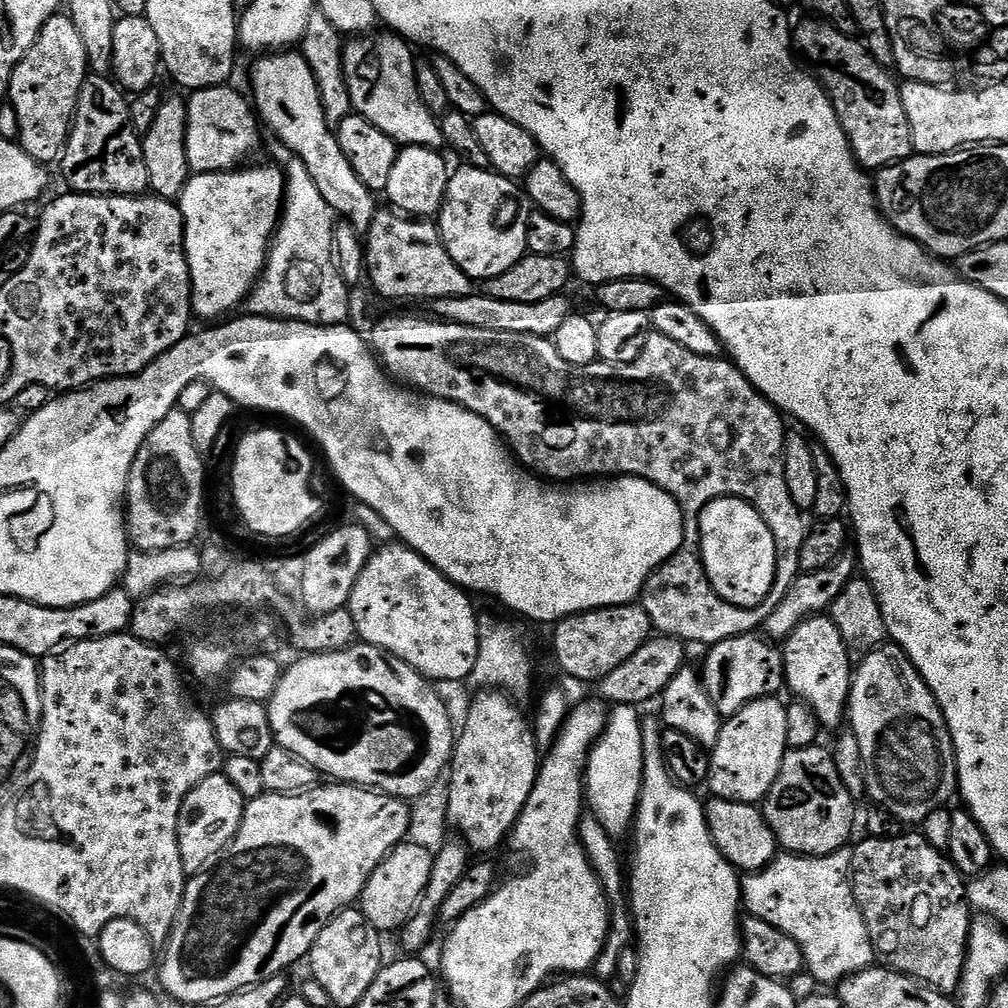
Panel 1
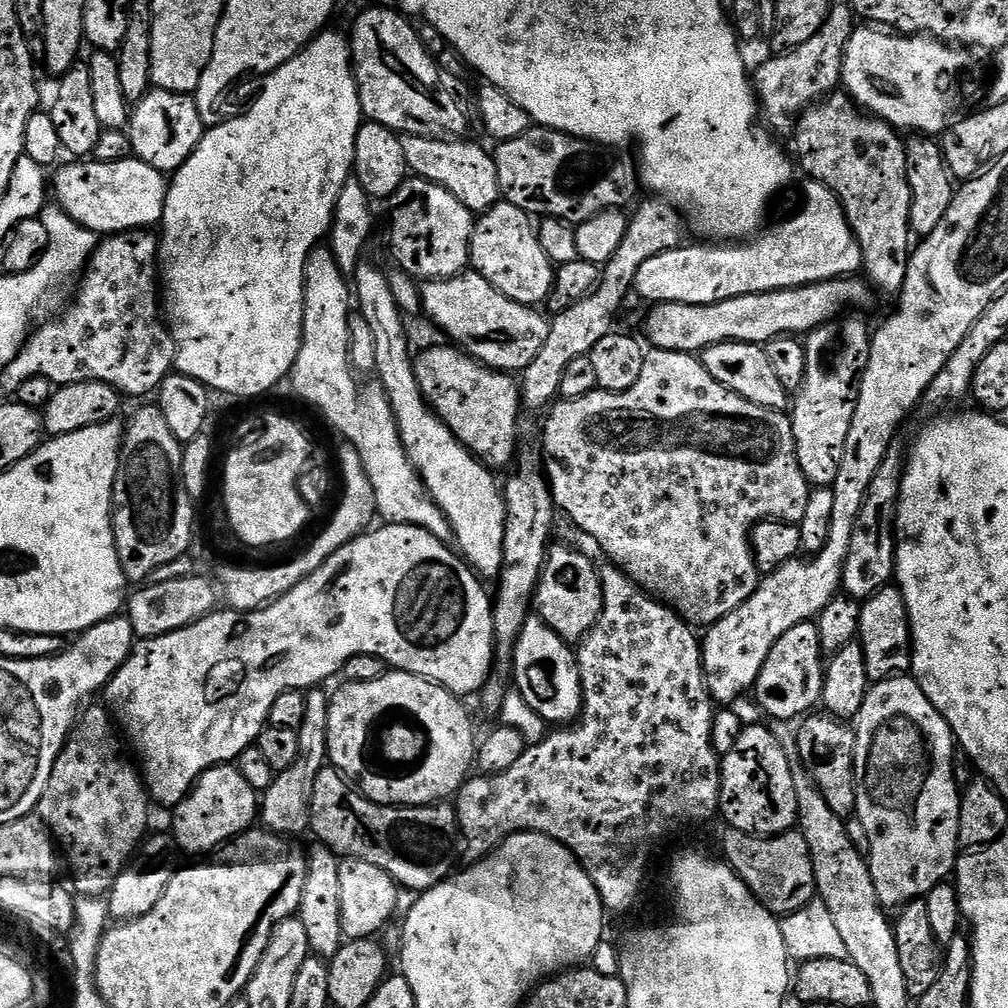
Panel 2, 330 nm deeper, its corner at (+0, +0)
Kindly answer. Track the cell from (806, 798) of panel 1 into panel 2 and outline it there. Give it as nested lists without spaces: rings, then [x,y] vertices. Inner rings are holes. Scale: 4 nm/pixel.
[[[809,714],[799,721],[796,728],[796,745],[800,751],[806,770],[812,773],[814,782],[820,788],[822,798],[826,798],[830,810],[845,818],[856,815],[856,729],[851,723],[842,721],[837,716],[827,714]]]

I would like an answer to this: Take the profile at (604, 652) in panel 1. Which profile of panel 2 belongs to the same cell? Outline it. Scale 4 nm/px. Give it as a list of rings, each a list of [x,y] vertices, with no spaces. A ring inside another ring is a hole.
[[[549,544],[546,566],[542,570],[540,585],[536,587],[534,608],[554,634],[569,642],[583,641],[604,609],[600,568],[592,565],[590,557],[583,556],[568,544]]]

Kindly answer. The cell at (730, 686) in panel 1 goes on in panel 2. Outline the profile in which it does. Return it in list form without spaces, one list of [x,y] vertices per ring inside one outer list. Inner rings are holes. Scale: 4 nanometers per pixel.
[[[805,622],[786,630],[770,650],[756,679],[756,704],[772,720],[795,721],[813,711],[820,704],[826,660],[820,651],[820,639],[815,623]]]

